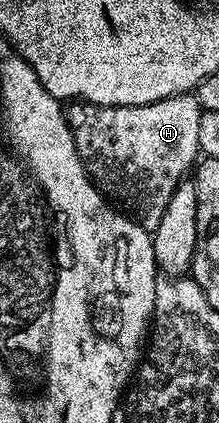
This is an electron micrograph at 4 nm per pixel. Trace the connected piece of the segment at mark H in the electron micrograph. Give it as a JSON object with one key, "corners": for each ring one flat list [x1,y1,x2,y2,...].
{"corners":[[197,94,173,95,155,103,135,107,90,105,85,110,82,120,78,124,75,122,72,130,74,144,80,161,86,167,86,174,117,210,129,215,146,231,154,232,160,225,160,217,164,217,164,209,168,209,168,201,172,201,172,193,176,193,178,186,191,174,200,155,198,142,203,108]]}

